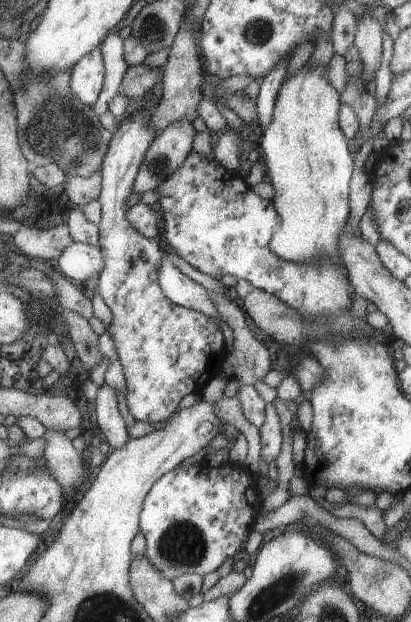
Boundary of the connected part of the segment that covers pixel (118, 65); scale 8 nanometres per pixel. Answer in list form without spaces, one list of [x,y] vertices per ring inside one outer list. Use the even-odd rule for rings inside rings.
[[[112,31],[100,45],[104,53],[104,61],[107,69],[107,77],[103,92],[99,95],[99,100],[93,105],[96,113],[102,115],[108,110],[108,103],[121,93],[121,85],[129,68],[129,63],[125,58],[125,39],[120,37],[120,33]]]

